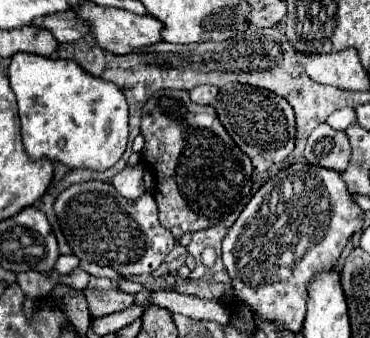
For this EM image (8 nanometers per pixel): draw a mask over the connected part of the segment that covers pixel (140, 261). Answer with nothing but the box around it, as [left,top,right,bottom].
[54,182,176,276]

